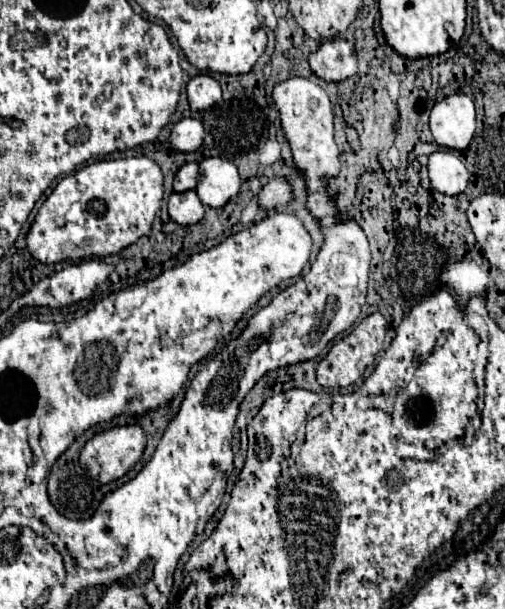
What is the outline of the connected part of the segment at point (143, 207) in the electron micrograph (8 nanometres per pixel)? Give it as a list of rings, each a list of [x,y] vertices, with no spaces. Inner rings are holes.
[[[148,156],[102,160],[78,168],[74,174],[62,178],[40,206],[28,232],[30,254],[40,262],[54,264],[68,258],[102,258],[120,252],[150,232],[154,216],[162,206],[162,180],[160,166]],[[74,202],[82,202],[84,206],[86,222],[82,226],[66,220],[66,210]]]

